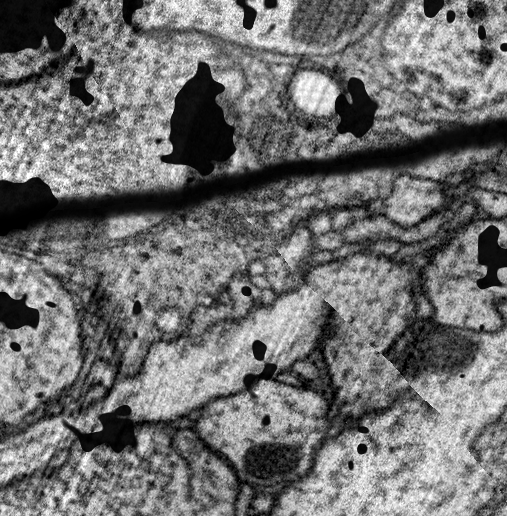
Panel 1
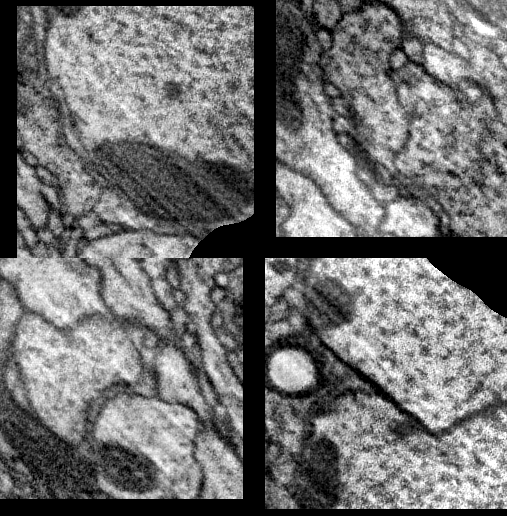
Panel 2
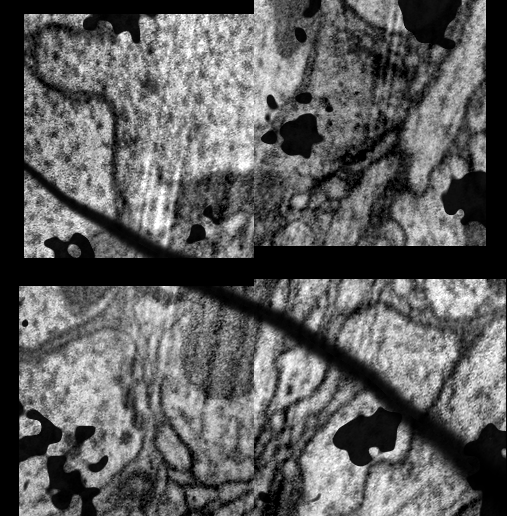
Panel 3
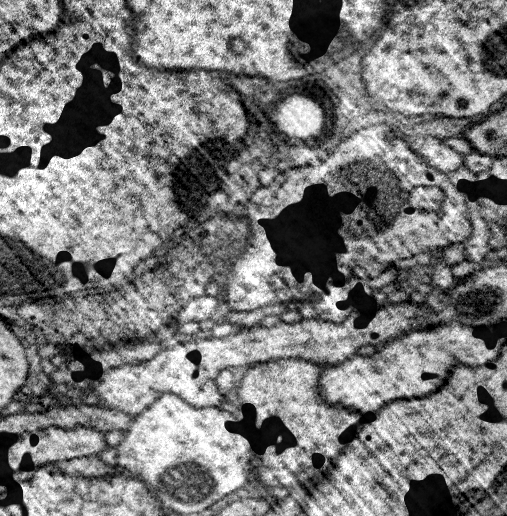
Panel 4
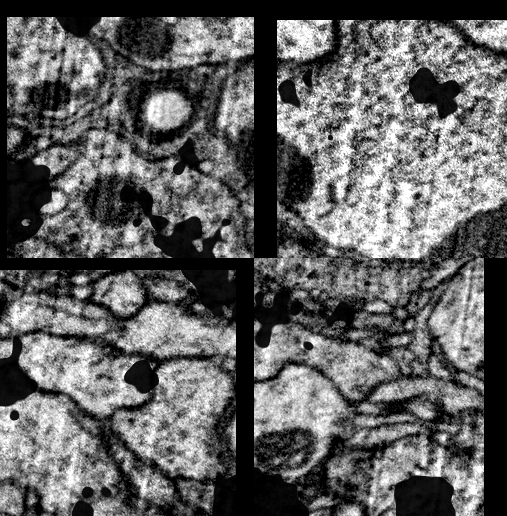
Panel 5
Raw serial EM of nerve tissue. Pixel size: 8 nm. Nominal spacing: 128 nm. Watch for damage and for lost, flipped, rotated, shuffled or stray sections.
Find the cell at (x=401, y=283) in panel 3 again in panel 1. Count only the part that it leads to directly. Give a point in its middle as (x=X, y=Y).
(x=305, y=369)

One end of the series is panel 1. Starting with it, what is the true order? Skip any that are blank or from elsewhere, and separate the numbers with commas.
1, 3, 4, 5, 2

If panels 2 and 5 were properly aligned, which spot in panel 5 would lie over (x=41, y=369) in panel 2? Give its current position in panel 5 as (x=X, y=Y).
(x=176, y=451)

